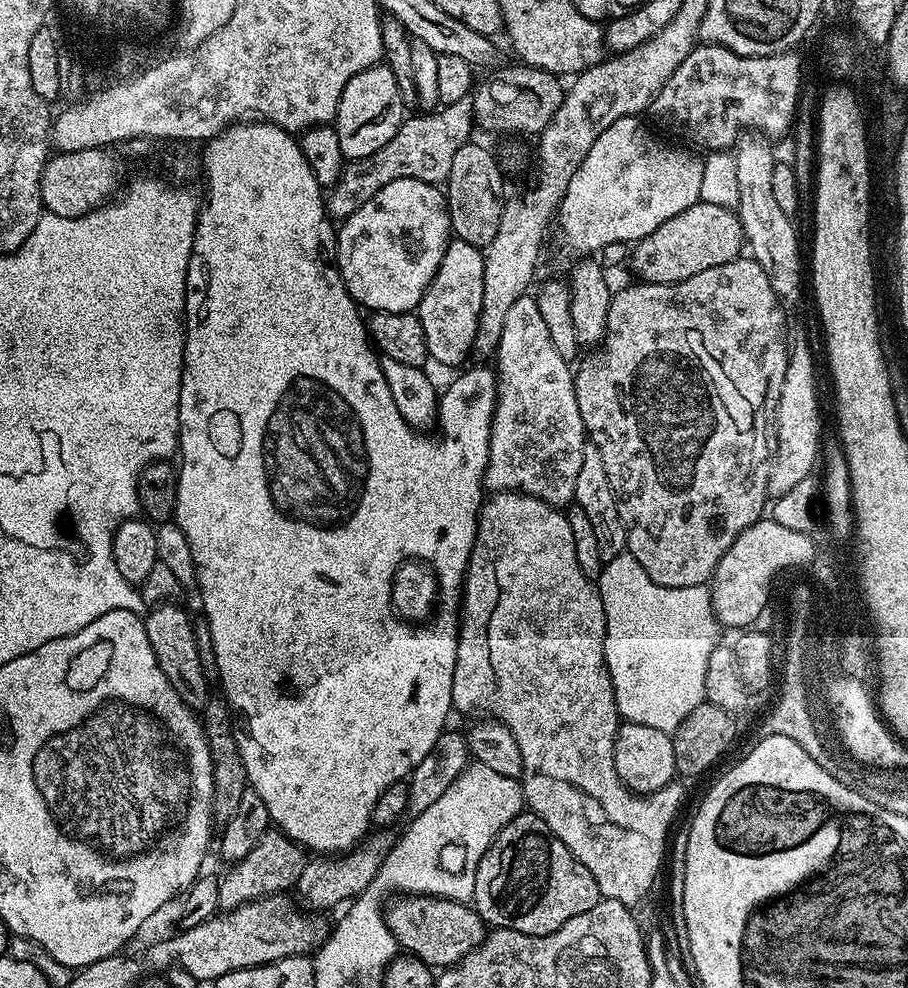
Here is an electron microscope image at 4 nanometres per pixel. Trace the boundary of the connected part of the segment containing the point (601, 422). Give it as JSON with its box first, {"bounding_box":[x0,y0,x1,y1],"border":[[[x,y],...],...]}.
{"bounding_box":[574,258,790,586],"border":[[[751,258],[722,262],[722,266],[702,270],[702,274],[694,274],[694,278],[686,278],[677,284],[632,283],[636,284],[622,289],[621,292],[616,290],[612,293],[608,310],[608,331],[599,349],[600,357],[597,360],[588,360],[580,369],[575,369],[574,394],[578,398],[578,414],[582,414],[587,439],[598,450],[598,454],[602,454],[602,466],[606,466],[606,478],[610,478],[618,514],[626,530],[626,550],[658,586],[704,586],[711,581],[722,554],[730,550],[734,538],[738,538],[742,530],[746,530],[765,515],[764,500],[769,499],[770,441],[774,436],[776,407],[782,394],[782,382],[786,378],[788,361],[790,332],[787,327],[784,329],[785,309],[782,301],[774,294],[774,286],[770,286],[770,278],[766,278],[766,270],[762,270],[757,260]]]}

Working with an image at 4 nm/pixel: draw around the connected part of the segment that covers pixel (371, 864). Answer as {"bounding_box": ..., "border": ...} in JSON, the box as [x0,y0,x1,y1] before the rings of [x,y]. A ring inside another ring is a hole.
{"bounding_box":[295,830,394,910],"border":[[[376,830],[351,852],[337,855],[335,858],[309,859],[308,864],[304,867],[302,878],[295,887],[297,893],[301,892],[304,895],[303,903],[316,910],[324,910],[320,908],[332,908],[339,900],[348,902],[361,896],[378,874],[386,854],[393,846],[394,836],[391,836],[390,833],[391,831],[388,830]]]}

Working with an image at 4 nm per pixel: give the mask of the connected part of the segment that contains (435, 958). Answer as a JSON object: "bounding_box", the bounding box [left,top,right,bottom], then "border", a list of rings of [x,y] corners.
{"bounding_box":[384,894,486,970],"border":[[[404,894],[387,905],[384,921],[388,923],[397,945],[407,950],[417,960],[427,964],[433,970],[443,970],[465,960],[482,943],[486,935],[486,925],[475,907],[459,900],[447,900],[444,896],[426,896],[423,894]]]}

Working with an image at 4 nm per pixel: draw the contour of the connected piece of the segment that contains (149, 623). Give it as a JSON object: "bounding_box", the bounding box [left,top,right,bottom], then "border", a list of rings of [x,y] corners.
{"bounding_box":[143,602,210,710],"border":[[[176,602],[155,605],[143,617],[144,629],[146,630],[146,638],[150,638],[150,650],[154,650],[154,658],[158,658],[158,666],[162,666],[162,674],[166,674],[170,686],[174,686],[178,698],[182,698],[182,702],[186,702],[188,708],[200,710],[210,699],[210,693],[208,693],[210,680],[204,675],[202,661],[198,658],[198,642],[194,642],[194,630],[192,629],[193,617],[188,617],[178,605],[179,603]]]}

